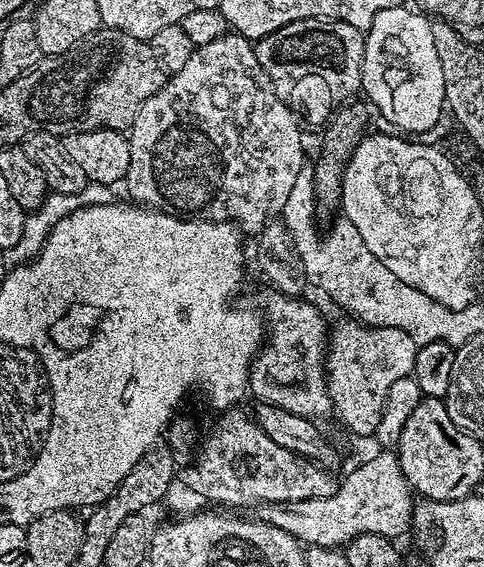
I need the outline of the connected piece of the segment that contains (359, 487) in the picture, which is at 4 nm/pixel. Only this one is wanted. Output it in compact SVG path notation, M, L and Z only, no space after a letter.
M382 449L377 453L379 455L372 456L367 463L352 468L346 480L343 483L341 480L335 486L332 497L292 499L288 503L266 501L257 508L257 518L263 523L284 529L284 533L306 547L342 549L364 533L397 540L397 535L410 531L410 518L414 515L416 499L400 469L397 454L390 449Z

